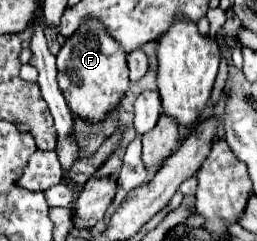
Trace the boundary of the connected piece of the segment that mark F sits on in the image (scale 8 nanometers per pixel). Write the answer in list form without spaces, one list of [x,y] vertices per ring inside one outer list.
[[[86,21],[58,51],[58,83],[70,111],[86,123],[104,121],[130,87],[126,53],[98,21]]]

